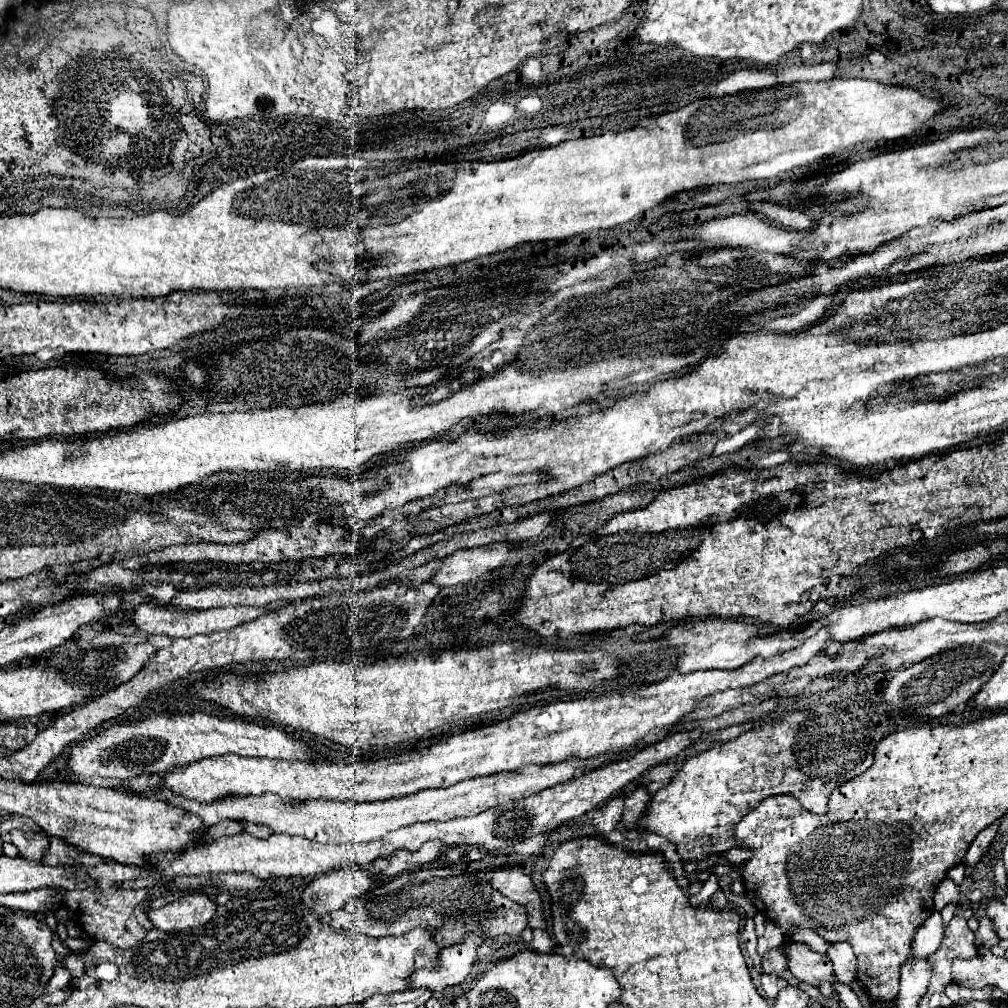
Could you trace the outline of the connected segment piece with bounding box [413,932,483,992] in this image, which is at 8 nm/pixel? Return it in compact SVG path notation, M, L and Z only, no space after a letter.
M465 934L459 944L441 950L441 964L413 972L413 988L433 988L439 992L447 986L461 984L471 972L477 960L477 948L483 942L483 934Z

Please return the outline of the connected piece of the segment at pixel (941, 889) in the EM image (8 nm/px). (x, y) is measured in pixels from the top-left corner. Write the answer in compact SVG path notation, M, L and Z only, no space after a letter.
M945 876L937 888L935 888L935 894L933 894L933 902L935 902L935 910L943 910L945 904L951 904L951 902L959 902L959 888L955 886L955 882Z

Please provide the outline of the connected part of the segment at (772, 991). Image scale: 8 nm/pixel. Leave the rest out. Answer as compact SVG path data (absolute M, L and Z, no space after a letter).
M763 974L761 976L761 988L763 988L765 996L771 998L771 1000L777 998L779 990L785 988L785 986L787 986L787 982L783 978L779 978L779 976L769 976L769 974Z

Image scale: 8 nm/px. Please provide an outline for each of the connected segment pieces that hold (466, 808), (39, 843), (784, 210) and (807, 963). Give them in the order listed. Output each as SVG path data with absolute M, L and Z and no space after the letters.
M617 750L617 752L609 752L607 756L593 756L585 760L571 756L569 760L555 762L555 764L525 764L519 770L477 776L477 778L463 780L447 788L429 788L411 796L377 800L377 802L367 802L367 804L353 802L353 800L291 800L291 804L283 804L283 800L271 792L261 794L261 796L225 796L213 802L197 802L179 794L169 794L165 802L185 812L197 814L201 822L207 826L215 826L223 820L235 820L241 824L253 822L253 824L265 826L273 834L305 836L309 840L317 840L317 844L321 844L323 850L327 846L327 852L331 850L331 858L333 858L333 852L335 852L333 848L345 850L345 844L369 842L401 826L409 826L415 822L429 822L429 820L451 820L451 818L461 818L461 816L475 816L487 808L505 804L509 800L527 798L535 792L541 792L545 788L563 784L575 776L583 776L585 772L601 768L603 764L621 758L625 752L627 750Z
M11 830L9 838L17 846L19 856L27 860L41 860L45 854L49 854L49 838L45 834Z
M749 202L747 210L761 212L769 220L789 228L789 230L809 230L813 226L811 214L805 214L797 206L791 204L779 204L779 202Z
M785 940L783 946L785 946L789 970L801 982L819 986L823 980L827 980L827 982L835 980L833 964L827 958L827 954L815 954L807 944L793 942L793 940Z

